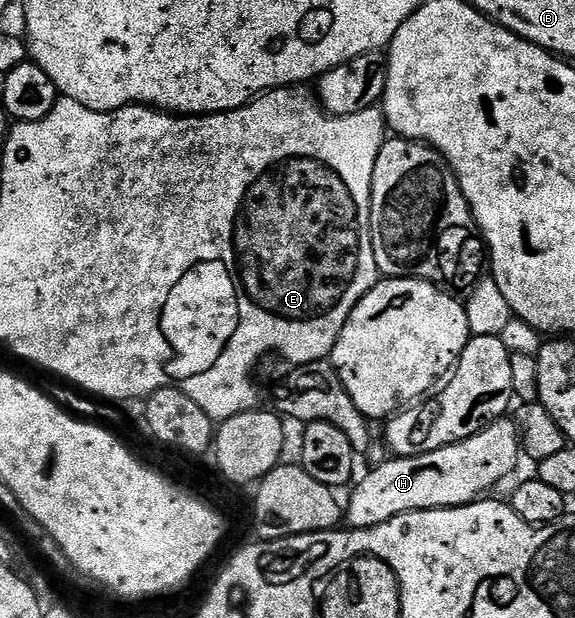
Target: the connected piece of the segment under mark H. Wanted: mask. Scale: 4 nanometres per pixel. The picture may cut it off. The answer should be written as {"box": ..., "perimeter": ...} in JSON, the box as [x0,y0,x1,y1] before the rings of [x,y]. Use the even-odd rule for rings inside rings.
{"box":[343,417,522,529],"perimeter":[[[502,417],[479,433],[443,449],[406,459],[389,457],[386,463],[367,472],[365,480],[350,493],[349,507],[347,503],[343,511],[344,522],[353,529],[374,527],[403,513],[437,511],[441,507],[462,507],[464,503],[475,503],[516,469],[517,458],[522,458],[522,455],[516,422]]]}

